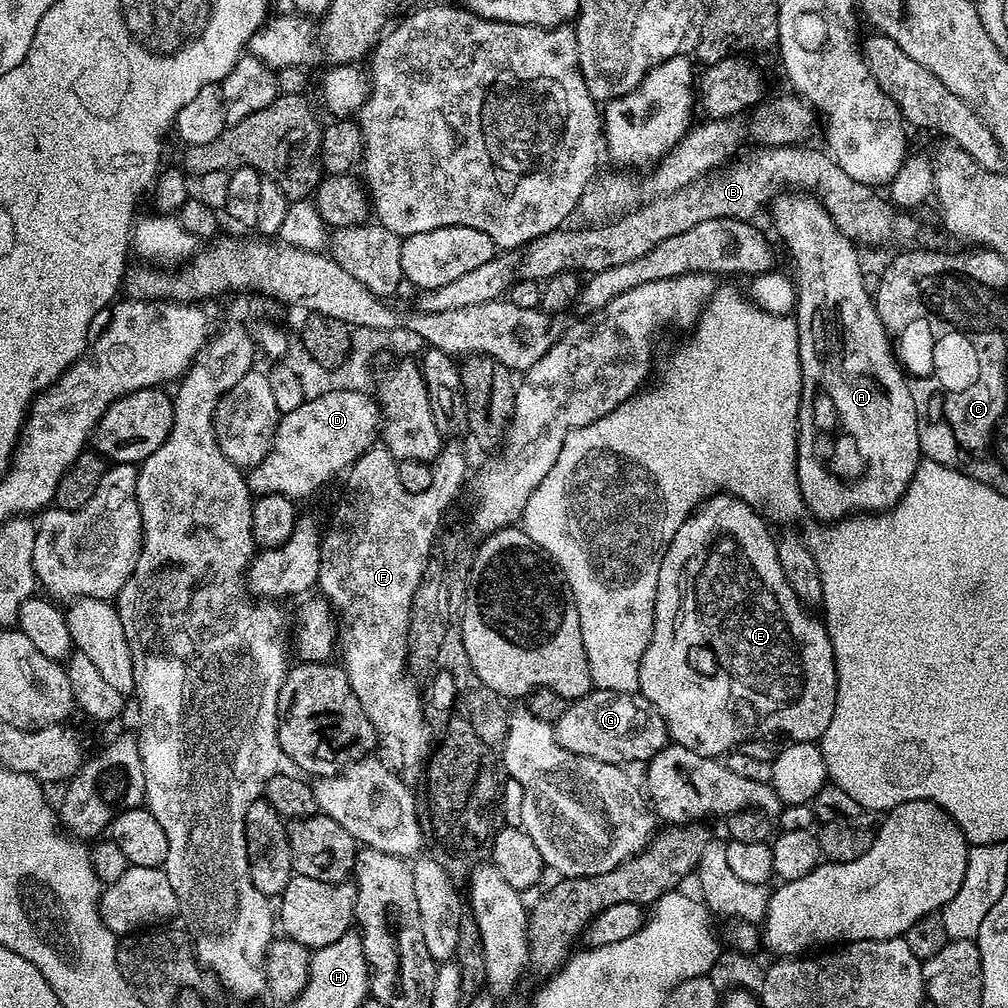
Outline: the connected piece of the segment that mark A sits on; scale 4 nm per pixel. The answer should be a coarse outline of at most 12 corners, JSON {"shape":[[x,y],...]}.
{"shape":[[781,191],[796,259],[796,477],[824,518],[879,514],[922,459],[860,256]]}

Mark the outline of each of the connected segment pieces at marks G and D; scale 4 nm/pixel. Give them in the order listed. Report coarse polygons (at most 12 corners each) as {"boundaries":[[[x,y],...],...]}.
{"boundaries":[[[597,688],[556,721],[556,743],[604,764],[668,742],[640,693]],[[334,390],[281,415],[256,496],[303,502],[377,443],[380,405]]]}

